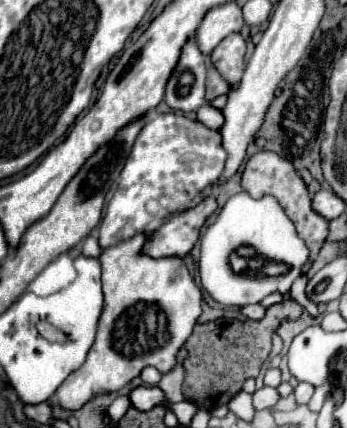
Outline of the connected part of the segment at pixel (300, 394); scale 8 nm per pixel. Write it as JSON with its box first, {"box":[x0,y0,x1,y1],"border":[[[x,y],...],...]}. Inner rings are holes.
{"box":[293,383,315,405],"border":[[[299,383],[299,385],[295,387],[295,391],[293,391],[297,405],[307,405],[309,399],[311,399],[311,395],[313,395],[313,391],[315,391],[315,389],[313,389],[309,383]]]}

